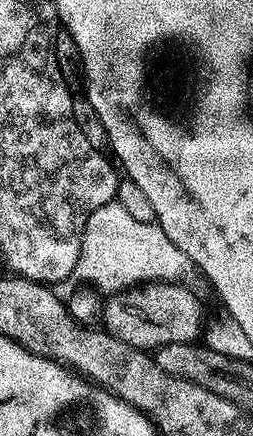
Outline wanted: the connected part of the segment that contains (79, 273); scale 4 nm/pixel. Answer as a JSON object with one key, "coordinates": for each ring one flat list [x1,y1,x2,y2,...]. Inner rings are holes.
{"coordinates":[[115,200,102,204,86,220,80,236,80,259,74,264,71,281,87,284,111,296,121,290,130,290,145,282,176,282,179,274,190,270,188,258,174,248,170,236,155,224,142,224,134,220]]}

